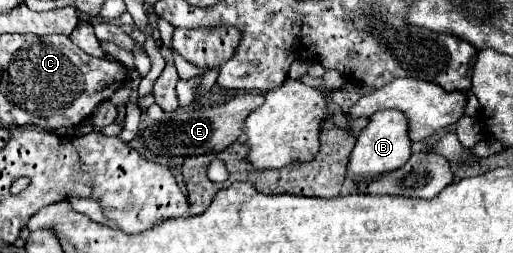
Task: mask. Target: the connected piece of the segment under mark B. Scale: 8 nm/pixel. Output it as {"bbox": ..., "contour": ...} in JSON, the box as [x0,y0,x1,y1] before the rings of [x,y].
{"bbox":[347,110,411,182],"contour":[[[383,110],[369,118],[367,128],[361,130],[357,136],[355,148],[349,158],[347,166],[347,178],[353,182],[359,180],[371,180],[383,174],[389,174],[393,170],[399,170],[411,156],[411,140],[407,136],[407,120],[401,112],[395,110]]]}

